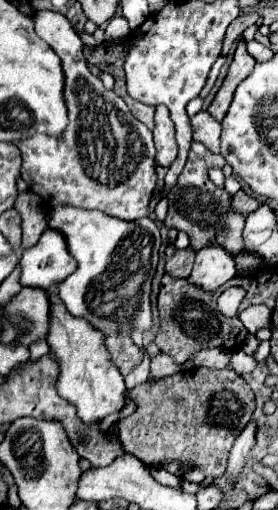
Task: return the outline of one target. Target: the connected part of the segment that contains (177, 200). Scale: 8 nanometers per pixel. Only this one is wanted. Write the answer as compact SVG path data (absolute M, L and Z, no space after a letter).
M192 142L188 162L186 162L182 174L178 176L176 186L168 194L170 208L168 208L168 216L166 216L166 226L184 230L190 236L190 246L194 250L204 248L204 244L216 242L216 244L224 244L224 248L228 248L236 256L244 248L244 244L242 244L244 216L230 208L232 196L224 188L214 186L208 178L210 168L222 168L224 164L226 164L226 160L220 154L210 152L200 142Z

